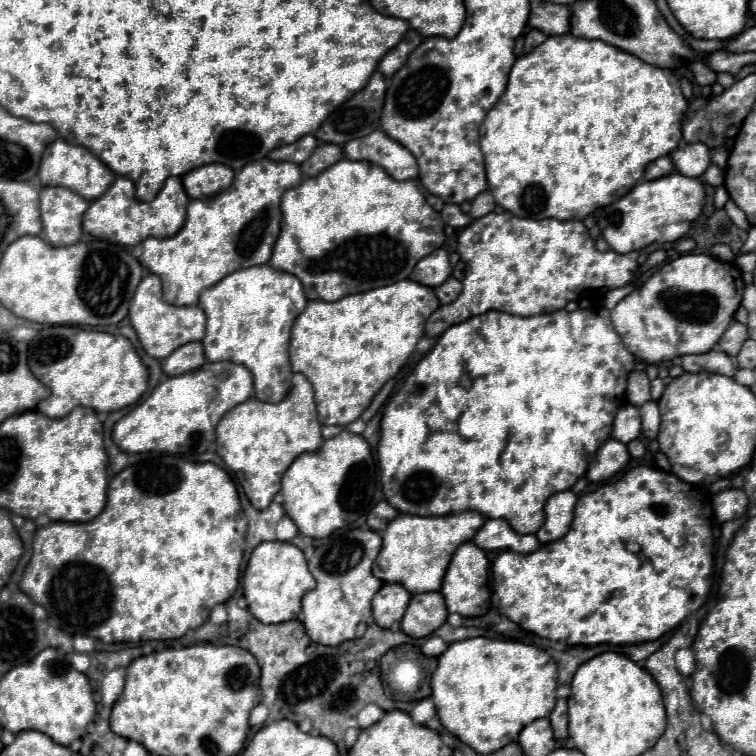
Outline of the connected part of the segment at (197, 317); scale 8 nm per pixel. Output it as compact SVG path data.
M148 274L146 278L142 278L140 286L136 288L128 318L138 334L138 340L144 352L158 360L166 358L168 354L172 354L172 350L176 350L182 344L202 340L206 330L206 316L198 306L172 306L162 300L160 278L156 278L154 274Z

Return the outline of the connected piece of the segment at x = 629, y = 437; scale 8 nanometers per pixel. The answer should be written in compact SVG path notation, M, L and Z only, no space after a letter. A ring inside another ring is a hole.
M626 404L618 410L612 426L612 438L628 444L640 434L640 414L638 408L632 404Z

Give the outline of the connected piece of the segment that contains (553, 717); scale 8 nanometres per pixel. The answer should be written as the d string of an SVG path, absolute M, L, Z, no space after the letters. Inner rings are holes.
M560 698L556 702L556 708L552 710L550 714L550 724L552 724L552 730L554 730L554 738L568 738L568 714L566 714L568 706L566 706L566 700Z

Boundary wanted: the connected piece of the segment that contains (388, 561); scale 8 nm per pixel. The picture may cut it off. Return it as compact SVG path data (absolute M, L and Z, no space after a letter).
M460 512L448 516L412 516L398 514L382 534L382 550L374 562L372 574L382 582L402 584L410 594L440 590L444 570L454 550L472 540L472 534L484 524L484 516L476 512Z

